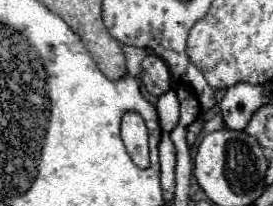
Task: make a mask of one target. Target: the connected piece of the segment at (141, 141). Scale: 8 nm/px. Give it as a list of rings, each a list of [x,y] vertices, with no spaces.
[[[127,112],[121,120],[121,138],[139,168],[149,168],[149,146],[147,146],[147,126],[143,118],[135,112]]]

